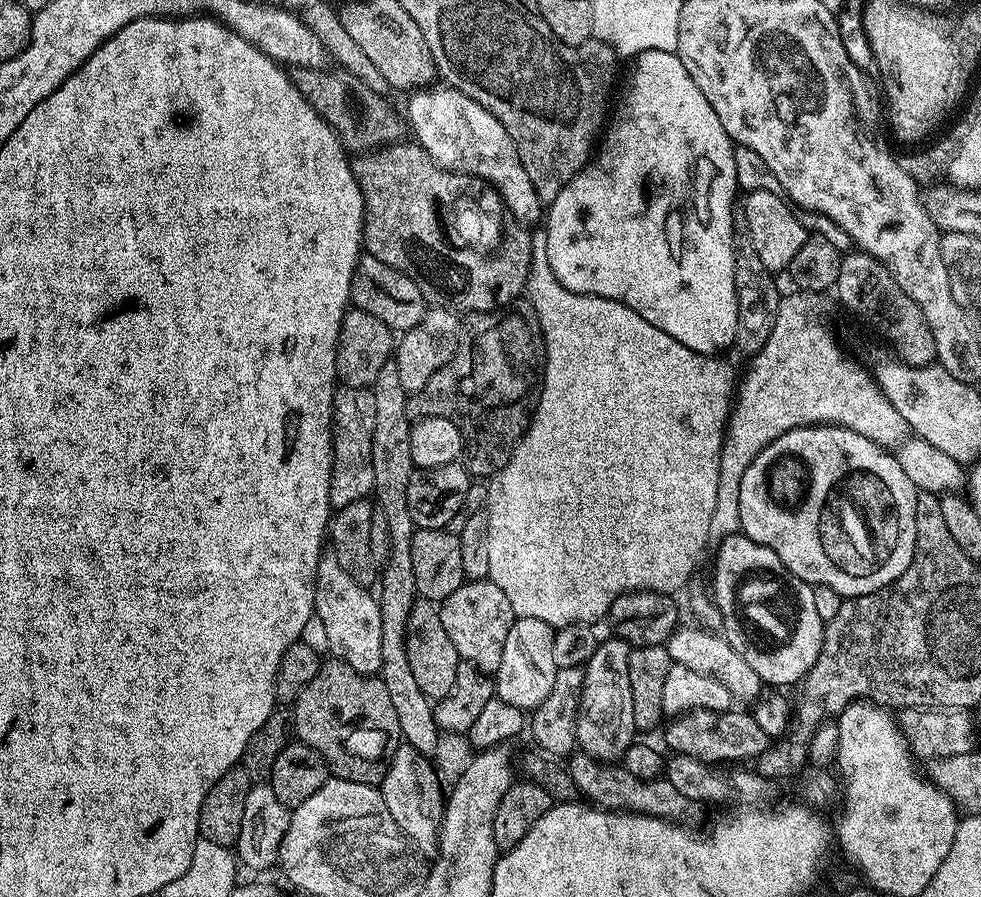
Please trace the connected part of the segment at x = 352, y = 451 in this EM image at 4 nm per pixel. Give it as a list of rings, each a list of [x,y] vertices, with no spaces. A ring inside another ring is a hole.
[[[337,387],[336,397],[332,403],[332,430],[338,430],[342,426],[342,432],[338,436],[338,458],[346,458],[346,460],[338,462],[338,464],[344,464],[344,466],[332,468],[330,480],[334,480],[334,494],[338,494],[336,498],[344,498],[344,502],[346,500],[358,502],[373,495],[372,443],[374,442],[375,425],[372,389]]]

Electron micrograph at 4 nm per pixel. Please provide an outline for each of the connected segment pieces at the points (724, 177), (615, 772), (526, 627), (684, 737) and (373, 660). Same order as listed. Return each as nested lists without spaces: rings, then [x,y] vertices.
[[[646,50],[639,52],[631,64],[624,97],[617,108],[615,105],[607,121],[602,143],[599,145],[600,153],[598,148],[594,158],[589,159],[584,169],[551,200],[549,208],[552,209],[549,212],[547,209],[546,216],[552,221],[543,231],[546,234],[546,254],[550,260],[550,270],[554,270],[554,278],[558,278],[558,282],[562,282],[566,290],[574,290],[574,294],[590,294],[622,302],[630,306],[630,310],[642,314],[642,318],[646,318],[650,326],[658,326],[658,330],[670,334],[670,338],[682,342],[690,350],[700,352],[703,356],[724,354],[727,348],[729,350],[733,347],[735,326],[738,324],[738,298],[735,297],[734,286],[738,248],[736,244],[732,245],[732,203],[738,195],[732,154],[734,141],[726,134],[722,122],[718,122],[718,114],[714,114],[714,108],[710,106],[710,102],[706,102],[706,94],[698,90],[694,78],[690,78],[690,70],[686,70],[686,66],[675,52]]]
[[[577,751],[575,754],[567,757],[566,769],[574,782],[577,793],[585,801],[591,802],[597,808],[607,808],[609,812],[633,812],[639,816],[657,816],[663,820],[680,822],[685,819],[683,816],[687,814],[688,808],[690,808],[690,802],[687,798],[682,794],[678,794],[678,790],[674,790],[674,786],[666,778],[639,780],[638,778],[634,778],[634,774],[630,774],[630,770],[626,770],[616,762],[596,760],[593,756],[588,756],[584,752]]]
[[[538,618],[513,619],[510,634],[506,634],[502,662],[498,662],[498,670],[494,674],[497,699],[523,710],[534,710],[546,702],[550,690],[554,690],[558,671],[552,650],[553,635],[553,628],[546,622],[538,622]]]
[[[694,710],[673,716],[668,725],[663,725],[664,740],[675,755],[698,758],[707,764],[719,765],[724,762],[720,760],[740,760],[743,756],[758,758],[770,746],[770,737],[758,726],[755,715],[736,711]]]
[[[334,554],[321,555],[318,570],[315,574],[314,612],[325,627],[326,638],[329,639],[329,655],[333,659],[349,664],[356,672],[370,676],[380,671],[380,655],[382,654],[382,614],[380,602],[372,596],[365,585],[354,582],[350,574],[338,565]]]

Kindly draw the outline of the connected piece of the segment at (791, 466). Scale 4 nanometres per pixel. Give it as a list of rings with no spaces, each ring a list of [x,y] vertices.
[[[805,424],[786,434],[782,434],[765,446],[746,466],[742,474],[742,484],[738,490],[738,514],[740,515],[740,532],[749,536],[754,542],[762,546],[770,546],[778,558],[782,558],[783,566],[797,575],[802,582],[821,588],[834,590],[841,596],[861,596],[870,594],[874,590],[882,590],[890,582],[894,582],[910,566],[914,558],[916,545],[916,494],[918,489],[910,478],[906,478],[906,470],[902,470],[899,459],[889,449],[881,444],[870,442],[862,434],[854,434],[854,430],[843,428],[837,424]]]

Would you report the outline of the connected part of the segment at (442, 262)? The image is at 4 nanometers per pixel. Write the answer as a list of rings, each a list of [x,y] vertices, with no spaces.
[[[397,142],[386,148],[377,148],[375,152],[357,155],[352,160],[352,172],[356,175],[358,186],[364,199],[364,239],[363,247],[367,255],[386,262],[394,270],[406,274],[418,290],[422,290],[425,305],[434,308],[447,308],[457,314],[474,312],[494,312],[504,310],[516,295],[525,291],[528,282],[528,267],[532,261],[532,238],[529,229],[523,223],[504,224],[502,238],[505,241],[498,262],[481,263],[469,260],[463,253],[455,253],[452,244],[445,235],[442,212],[436,209],[440,200],[440,188],[444,188],[450,179],[449,173],[441,168],[426,154],[421,144],[415,142]]]

